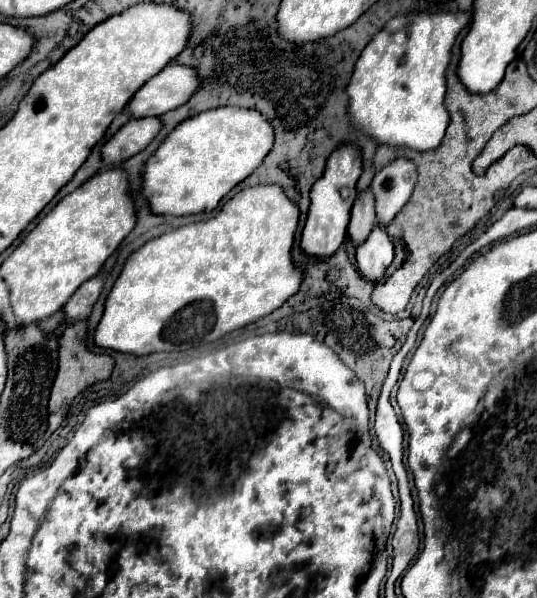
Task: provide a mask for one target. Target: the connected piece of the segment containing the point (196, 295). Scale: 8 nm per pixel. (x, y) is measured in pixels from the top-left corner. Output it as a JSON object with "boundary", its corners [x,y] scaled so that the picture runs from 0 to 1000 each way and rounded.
{"boundary":[[[479,309],[445,319],[397,366],[352,373],[274,403],[266,413],[244,423],[233,450],[214,470],[196,507],[196,523],[177,550],[177,574],[192,584],[251,594],[345,587],[371,577],[371,557],[378,554],[382,570],[389,570],[393,557],[400,554],[400,540],[408,567],[434,550],[449,550],[508,523],[557,487],[564,470],[564,450],[553,450],[542,430],[553,366],[557,346],[534,333],[520,309]]]}

